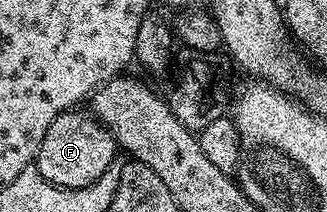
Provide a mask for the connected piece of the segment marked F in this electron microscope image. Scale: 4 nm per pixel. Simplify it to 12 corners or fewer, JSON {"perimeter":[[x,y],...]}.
{"perimeter":[[65,110],[39,144],[37,171],[59,188],[95,184],[118,157],[111,132]]}

